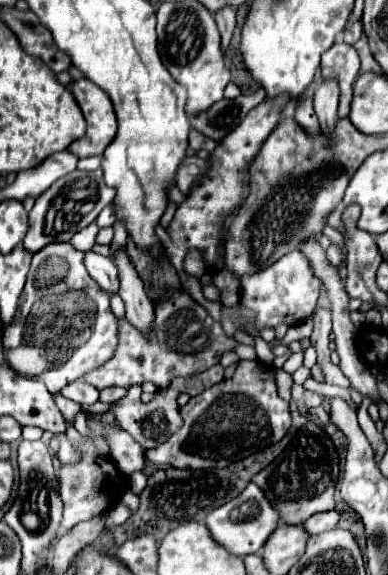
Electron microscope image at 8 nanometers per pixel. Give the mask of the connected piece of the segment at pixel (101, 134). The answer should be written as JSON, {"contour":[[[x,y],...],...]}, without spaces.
{"contour":[[[75,80],[71,92],[75,100],[79,100],[79,108],[87,120],[87,132],[67,150],[77,158],[103,154],[117,132],[117,120],[109,96],[91,80]]]}

